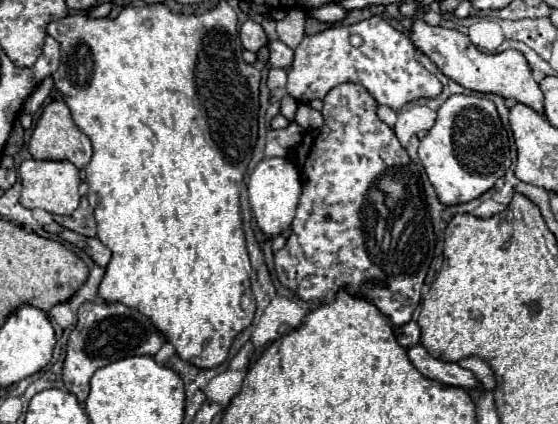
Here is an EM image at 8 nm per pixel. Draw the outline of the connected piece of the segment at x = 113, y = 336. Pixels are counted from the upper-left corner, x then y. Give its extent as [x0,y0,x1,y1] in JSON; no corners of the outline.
[62,300,164,404]

